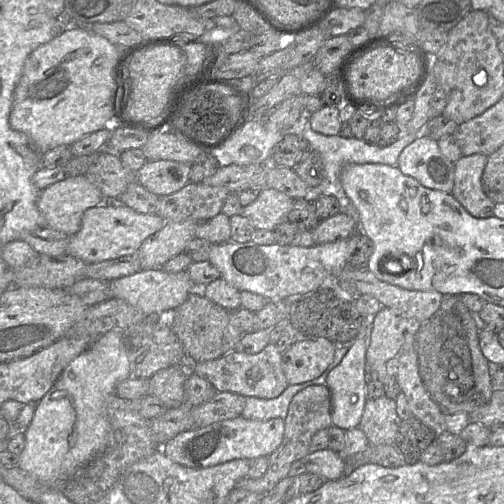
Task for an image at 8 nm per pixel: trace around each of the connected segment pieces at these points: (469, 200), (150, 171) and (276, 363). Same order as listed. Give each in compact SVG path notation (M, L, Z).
M461 156L455 162L454 186L451 194L475 218L493 216L495 204L484 192L482 175L488 156Z
M173 160L146 161L135 180L158 196L172 194L189 183L191 165Z
M269 343L257 354L245 354L237 350L205 362L184 362L189 373L194 373L210 382L217 392L232 392L244 397L274 399L281 395L287 386L282 370L282 353L275 344Z

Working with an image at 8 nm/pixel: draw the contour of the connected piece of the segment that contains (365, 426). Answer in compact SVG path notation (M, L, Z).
M384 395L367 399L359 428L370 445L395 445L401 421L395 401Z

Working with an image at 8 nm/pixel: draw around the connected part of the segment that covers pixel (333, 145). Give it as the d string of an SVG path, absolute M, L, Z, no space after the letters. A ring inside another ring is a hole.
M306 108L302 110L302 113L298 119L298 126L295 131L298 131L310 144L311 151L316 151L320 154L324 165L324 178L318 186L318 193L324 195L334 196L339 202L339 211L350 215L355 219L357 225L359 225L359 213L354 206L353 202L345 193L341 183L341 172L343 168L348 164L365 164L365 163L380 163L390 166L397 165L398 157L401 151L410 143L412 143L417 135L420 133L403 132L401 136L389 146L378 146L376 144L368 144L363 139L355 137L344 138L340 135L327 136L314 131L310 125L310 116Z

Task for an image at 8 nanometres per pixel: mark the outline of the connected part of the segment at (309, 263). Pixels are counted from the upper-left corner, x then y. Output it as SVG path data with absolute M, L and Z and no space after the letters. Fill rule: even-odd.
M357 232L347 238L310 247L229 240L212 244L208 261L218 269L220 277L238 291L252 292L268 300L281 300L292 295L310 294L332 280L341 279L340 273L349 264L356 245Z

